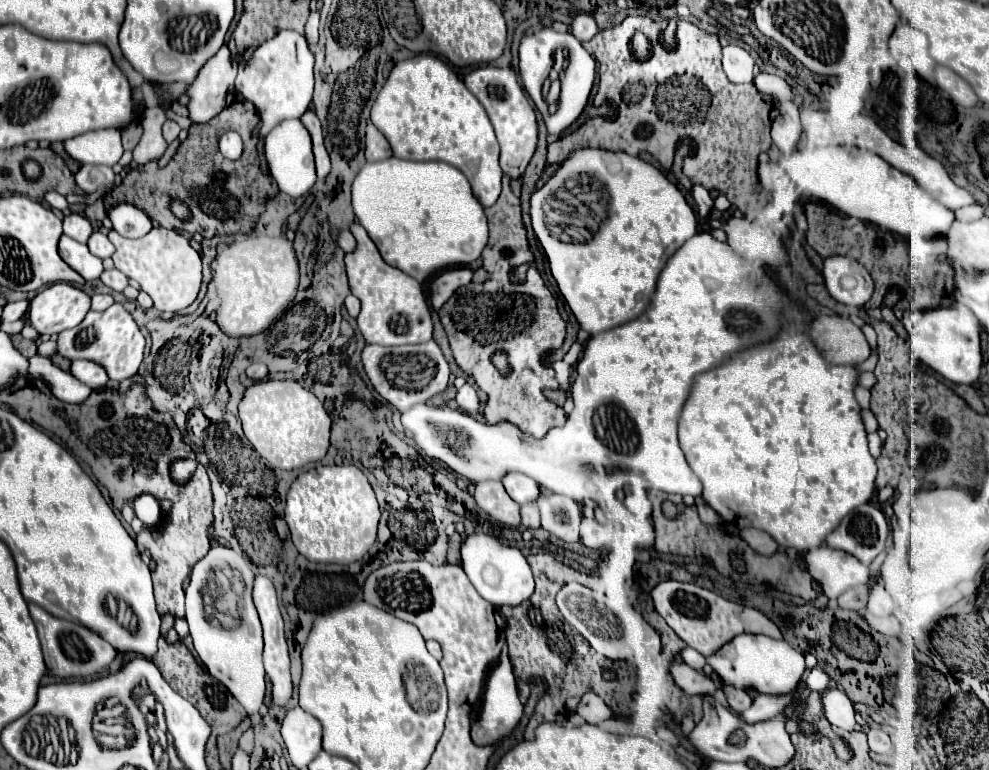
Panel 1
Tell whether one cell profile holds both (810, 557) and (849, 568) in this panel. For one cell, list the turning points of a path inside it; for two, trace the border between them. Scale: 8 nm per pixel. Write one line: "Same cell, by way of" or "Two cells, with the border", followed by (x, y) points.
Same cell, by way of (844, 573)

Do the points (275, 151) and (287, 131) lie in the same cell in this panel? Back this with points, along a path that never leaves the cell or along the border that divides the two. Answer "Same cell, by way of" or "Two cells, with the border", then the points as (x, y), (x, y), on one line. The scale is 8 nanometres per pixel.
Same cell, by way of (281, 141)

